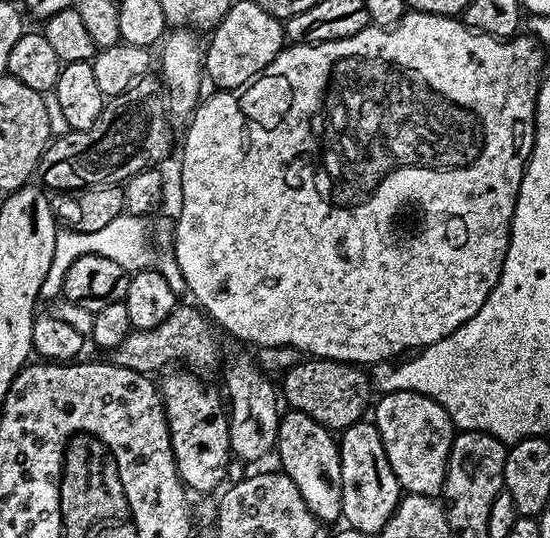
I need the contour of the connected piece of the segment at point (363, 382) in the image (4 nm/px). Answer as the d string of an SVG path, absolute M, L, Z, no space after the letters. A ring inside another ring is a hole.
M302 359L281 378L280 393L291 410L303 413L331 431L347 429L352 423L363 420L372 405L372 381L365 368L349 361L323 361Z

